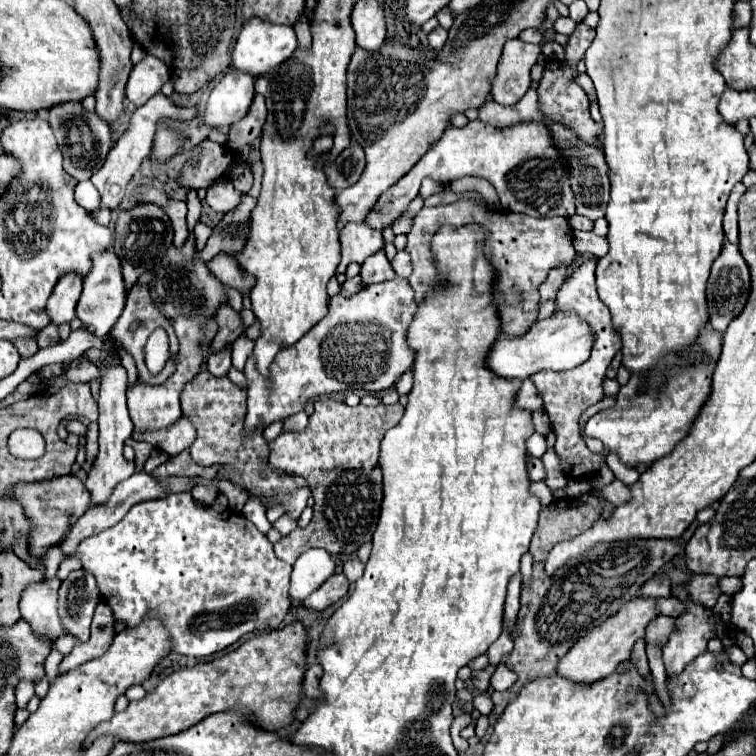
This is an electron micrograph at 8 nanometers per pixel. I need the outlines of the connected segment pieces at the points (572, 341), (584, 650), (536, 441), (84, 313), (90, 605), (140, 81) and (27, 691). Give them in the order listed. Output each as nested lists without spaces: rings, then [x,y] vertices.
[[[554,313],[552,317],[534,323],[522,337],[500,335],[486,355],[486,367],[504,379],[526,379],[542,369],[572,369],[590,357],[592,341],[594,339],[588,325],[582,323],[574,313]]]
[[[638,597],[634,601],[628,601],[616,615],[612,615],[602,625],[594,627],[590,633],[586,633],[574,643],[574,647],[560,659],[556,675],[566,677],[568,681],[574,681],[580,685],[590,685],[608,677],[610,673],[614,673],[620,661],[630,659],[632,645],[636,643],[636,639],[644,637],[646,625],[656,617],[658,617],[658,609],[654,605],[654,599]]]
[[[534,433],[534,435],[526,441],[526,449],[528,449],[528,453],[530,453],[532,457],[542,457],[542,455],[546,453],[546,439],[544,439],[544,435]]]
[[[112,251],[98,253],[92,257],[92,261],[94,261],[94,267],[84,277],[84,291],[76,305],[76,313],[86,329],[90,329],[96,337],[106,337],[114,327],[114,323],[118,321],[118,317],[122,315],[122,309],[126,305],[126,285],[122,279],[120,261]]]
[[[72,571],[60,587],[58,609],[68,633],[76,635],[80,641],[90,637],[90,621],[96,605],[100,603],[100,593],[96,581],[86,571]]]
[[[146,53],[146,57],[138,65],[134,65],[130,73],[130,79],[126,85],[126,97],[134,105],[142,105],[148,101],[148,97],[158,93],[168,79],[170,79],[170,69],[166,67],[166,63]]]
[[[20,681],[16,685],[16,703],[18,707],[26,707],[26,703],[34,697],[34,685],[32,683],[26,683],[26,681]]]

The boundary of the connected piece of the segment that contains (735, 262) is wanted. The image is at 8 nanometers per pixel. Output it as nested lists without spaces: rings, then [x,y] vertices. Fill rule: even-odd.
[[[724,243],[724,249],[720,253],[720,257],[714,261],[712,265],[712,273],[708,279],[708,289],[706,289],[706,297],[708,297],[708,313],[710,313],[710,323],[716,331],[724,333],[728,323],[738,317],[748,301],[750,295],[750,269],[748,263],[744,261],[738,245],[732,243]]]

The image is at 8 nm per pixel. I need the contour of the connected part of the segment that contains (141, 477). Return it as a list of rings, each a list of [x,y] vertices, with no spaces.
[[[140,471],[140,473],[134,473],[132,477],[128,477],[126,481],[118,483],[110,495],[110,499],[104,503],[104,505],[96,505],[96,507],[90,507],[70,529],[70,533],[66,535],[66,539],[62,541],[62,549],[66,553],[72,553],[78,545],[78,541],[90,537],[90,535],[96,535],[108,527],[112,527],[114,523],[118,523],[128,511],[132,505],[136,503],[142,503],[142,501],[148,501],[148,499],[160,499],[160,497],[166,497],[168,493],[180,493],[180,491],[190,491],[194,487],[192,479],[190,477],[166,477],[166,479],[160,479],[160,477],[154,477],[154,475],[148,475],[146,471]]]

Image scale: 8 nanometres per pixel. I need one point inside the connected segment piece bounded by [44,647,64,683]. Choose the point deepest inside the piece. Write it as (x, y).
(54, 658)

